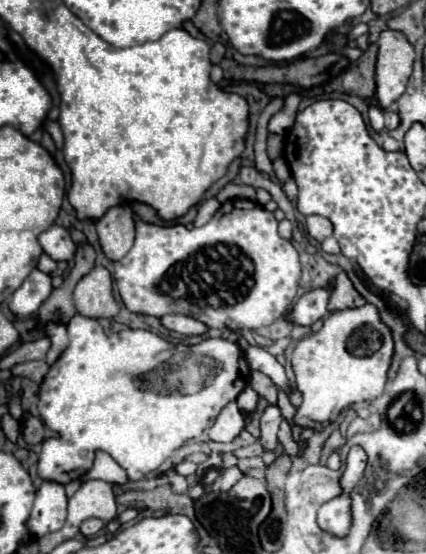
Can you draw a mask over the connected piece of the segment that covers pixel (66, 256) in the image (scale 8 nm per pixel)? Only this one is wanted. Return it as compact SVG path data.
M50 226L46 232L42 232L38 236L38 242L42 246L42 250L56 262L70 262L74 260L76 254L76 246L70 238L70 232L64 226Z

